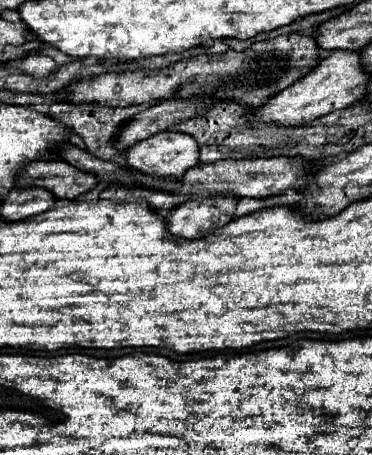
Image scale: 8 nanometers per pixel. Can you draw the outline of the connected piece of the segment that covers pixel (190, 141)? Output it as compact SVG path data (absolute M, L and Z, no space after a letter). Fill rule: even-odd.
M162 130L126 150L132 170L154 176L182 176L198 164L198 144L192 136Z

